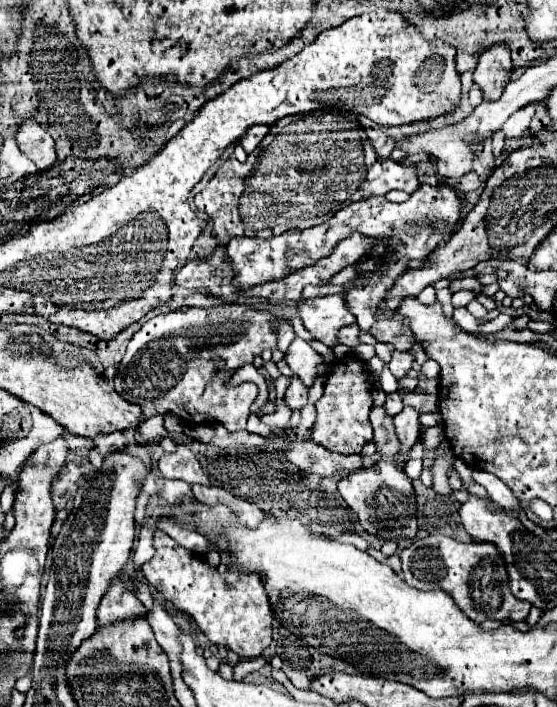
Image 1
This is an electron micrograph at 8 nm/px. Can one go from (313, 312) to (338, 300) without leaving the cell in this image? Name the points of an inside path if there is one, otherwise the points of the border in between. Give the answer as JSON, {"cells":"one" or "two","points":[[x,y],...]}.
{"cells":"one","points":[[325,313]]}

